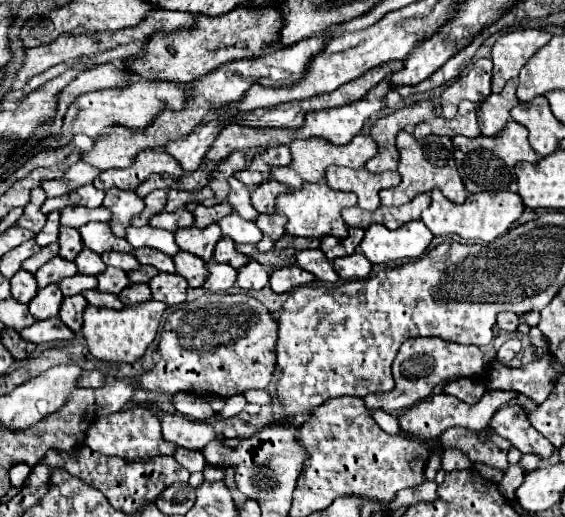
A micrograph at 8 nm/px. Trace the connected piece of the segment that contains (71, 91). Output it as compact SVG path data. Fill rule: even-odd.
M98 64L96 68L88 68L80 72L80 76L76 76L76 80L72 80L72 84L68 84L58 96L56 114L52 122L46 122L50 128L50 134L60 132L64 112L76 100L76 96L92 90L102 90L102 88L120 88L126 84L126 80L128 80L126 72L122 68L116 68L114 64Z

